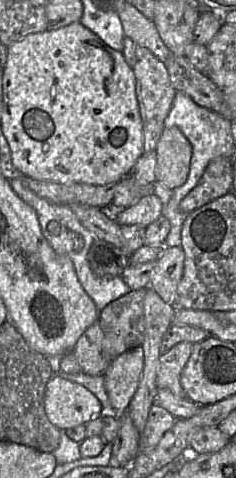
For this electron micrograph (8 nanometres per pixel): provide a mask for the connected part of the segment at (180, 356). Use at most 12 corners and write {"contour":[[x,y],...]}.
{"contour":[[181,342],[160,355],[156,384],[185,397],[181,374],[194,344]]}

